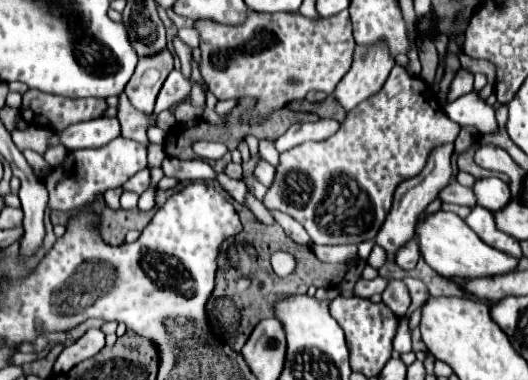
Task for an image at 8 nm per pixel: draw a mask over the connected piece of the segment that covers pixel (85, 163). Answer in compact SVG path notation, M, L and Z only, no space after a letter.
M123 136L115 138L103 148L73 150L43 178L43 184L49 192L49 210L59 210L67 214L81 212L89 208L99 196L103 196L109 188L123 186L133 174L143 168L147 168L147 146Z

